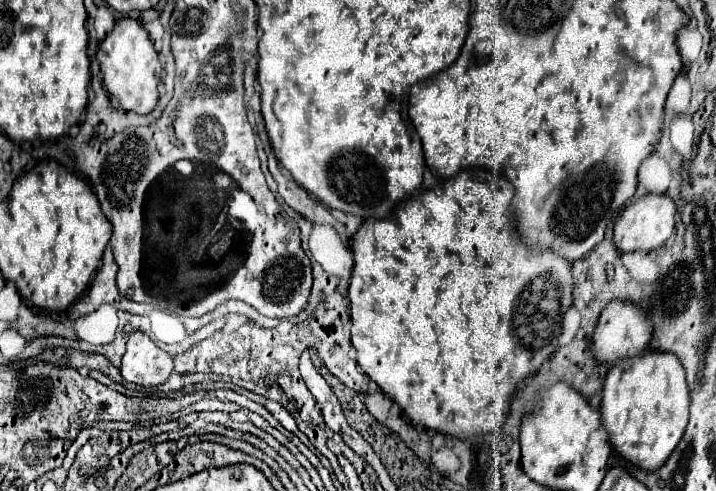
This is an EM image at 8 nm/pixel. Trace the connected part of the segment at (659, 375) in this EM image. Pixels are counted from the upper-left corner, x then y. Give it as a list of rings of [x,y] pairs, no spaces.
[[[644,350],[610,368],[602,390],[600,412],[618,454],[644,470],[654,470],[664,464],[664,458],[668,458],[680,442],[688,424],[688,404],[690,394],[680,360],[670,352]]]

